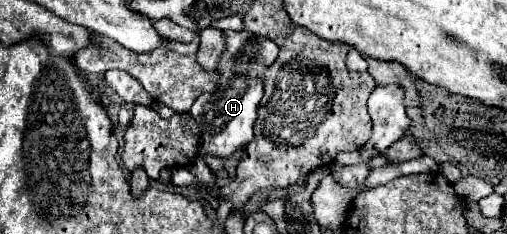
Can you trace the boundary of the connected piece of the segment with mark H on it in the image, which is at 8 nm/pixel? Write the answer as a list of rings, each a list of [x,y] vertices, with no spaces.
[[[222,31],[226,33],[226,53],[218,61],[216,71],[222,73],[218,89],[212,93],[202,93],[198,101],[190,107],[190,115],[196,119],[198,129],[202,131],[202,151],[214,157],[230,157],[234,151],[240,151],[254,139],[252,127],[256,121],[258,103],[264,95],[264,73],[278,57],[278,45],[264,35],[248,31]]]

